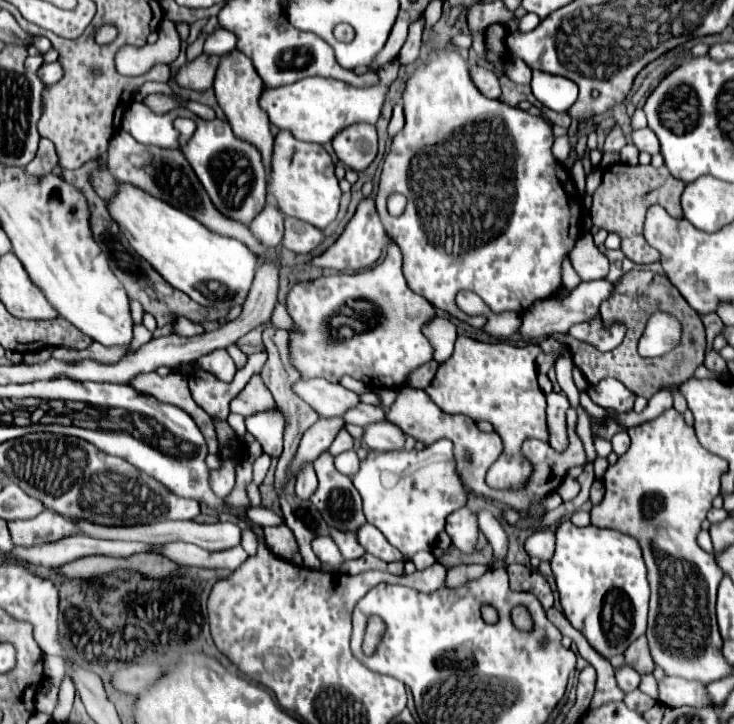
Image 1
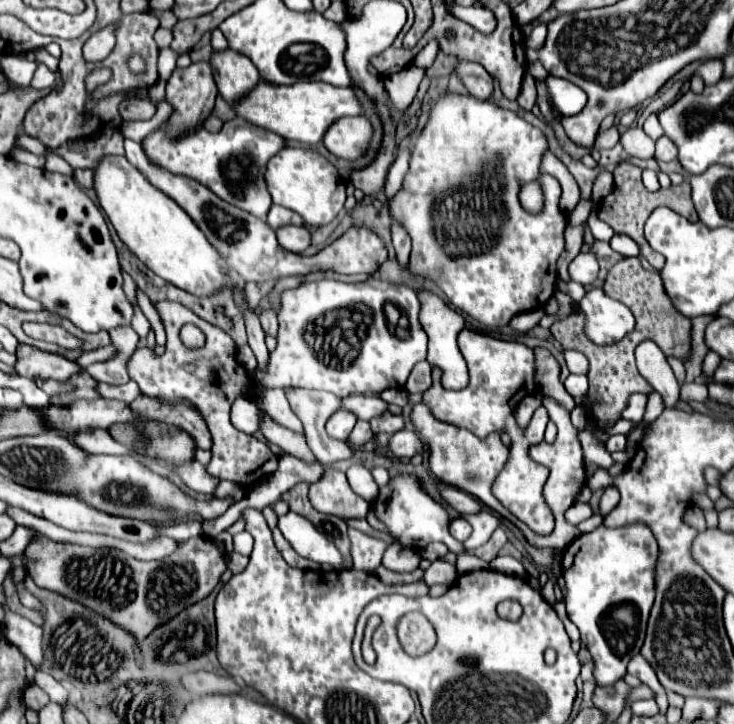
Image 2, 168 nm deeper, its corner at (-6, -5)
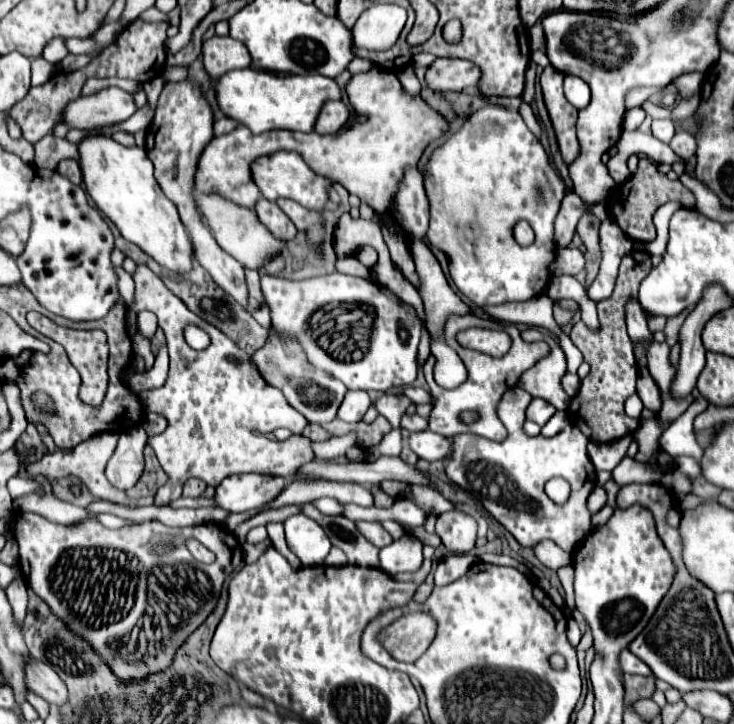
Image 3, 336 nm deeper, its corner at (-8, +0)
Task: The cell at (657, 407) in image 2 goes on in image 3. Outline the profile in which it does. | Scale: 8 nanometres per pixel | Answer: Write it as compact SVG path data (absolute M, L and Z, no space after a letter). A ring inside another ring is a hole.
M647 342L645 344L645 358L648 369L661 390L662 398L669 397L671 382L676 374L676 367L672 366L669 359L669 346L665 342Z

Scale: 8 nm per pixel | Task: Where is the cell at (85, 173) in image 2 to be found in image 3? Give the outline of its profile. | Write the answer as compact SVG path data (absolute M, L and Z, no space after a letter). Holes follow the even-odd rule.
M61 160L59 166L57 166L57 172L61 176L67 176L73 184L81 184L83 178L81 178L81 168L77 164L77 160Z

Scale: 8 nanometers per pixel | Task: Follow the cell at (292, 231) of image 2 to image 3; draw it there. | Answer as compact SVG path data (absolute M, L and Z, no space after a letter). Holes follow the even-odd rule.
M261 198L255 206L257 218L261 224L265 224L265 228L279 240L293 240L297 234L297 228L293 226L293 222L285 216L283 210L279 210L279 206L275 202L269 202L265 198Z

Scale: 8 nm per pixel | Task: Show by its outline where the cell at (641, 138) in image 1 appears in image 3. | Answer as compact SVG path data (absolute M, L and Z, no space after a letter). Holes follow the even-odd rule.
M677 130L673 140L669 142L669 146L685 160L697 152L697 140L693 138L693 134L687 134L685 130Z

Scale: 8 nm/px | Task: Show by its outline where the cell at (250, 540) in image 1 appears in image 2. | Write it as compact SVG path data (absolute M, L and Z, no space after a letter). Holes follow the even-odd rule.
M241 531L241 533L237 533L233 537L233 547L241 555L251 555L251 551L253 551L253 537L247 531Z

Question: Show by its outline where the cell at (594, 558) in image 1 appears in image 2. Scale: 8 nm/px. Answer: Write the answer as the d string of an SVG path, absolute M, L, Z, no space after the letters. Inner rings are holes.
M597 527L591 533L575 537L569 547L563 551L561 569L565 579L565 605L569 619L579 627L581 641L587 645L593 665L595 665L595 681L597 685L613 685L617 679L625 675L627 663L633 655L637 655L643 647L645 627L649 619L649 611L655 599L655 559L657 559L657 543L647 527L623 527L623 529L607 529Z

